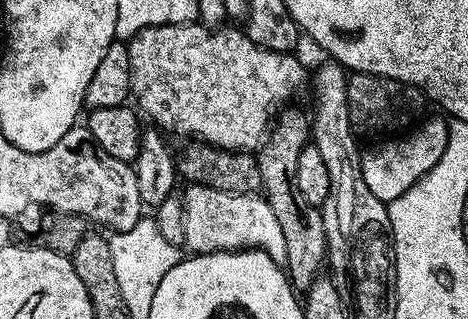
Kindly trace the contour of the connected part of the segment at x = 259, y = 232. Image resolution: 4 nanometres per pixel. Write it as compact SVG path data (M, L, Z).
M196 184L184 188L186 251L193 254L214 254L224 250L261 250L271 256L271 260L284 263L287 243L283 241L283 228L264 196L257 192L223 192L219 188Z

